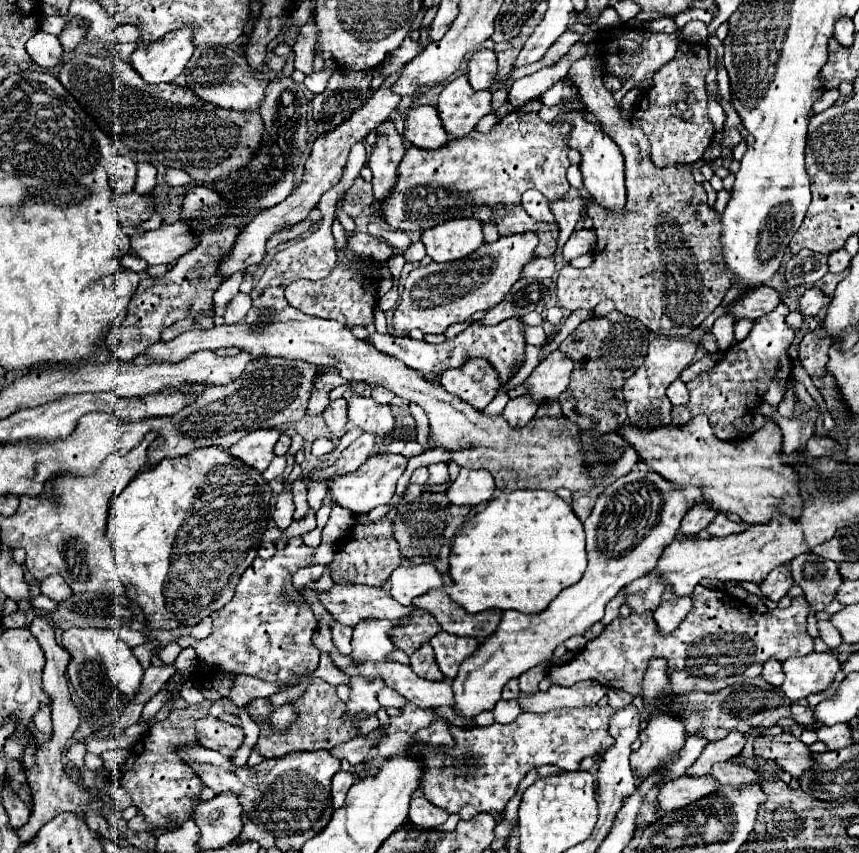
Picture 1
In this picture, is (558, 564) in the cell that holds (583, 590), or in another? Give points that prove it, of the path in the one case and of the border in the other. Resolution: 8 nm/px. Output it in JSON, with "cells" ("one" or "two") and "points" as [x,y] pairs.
{"cells":"two","points":[[546,609],[546,607],[549,607],[552,599],[560,594],[560,591],[575,585],[584,576],[587,569],[585,535]]}

